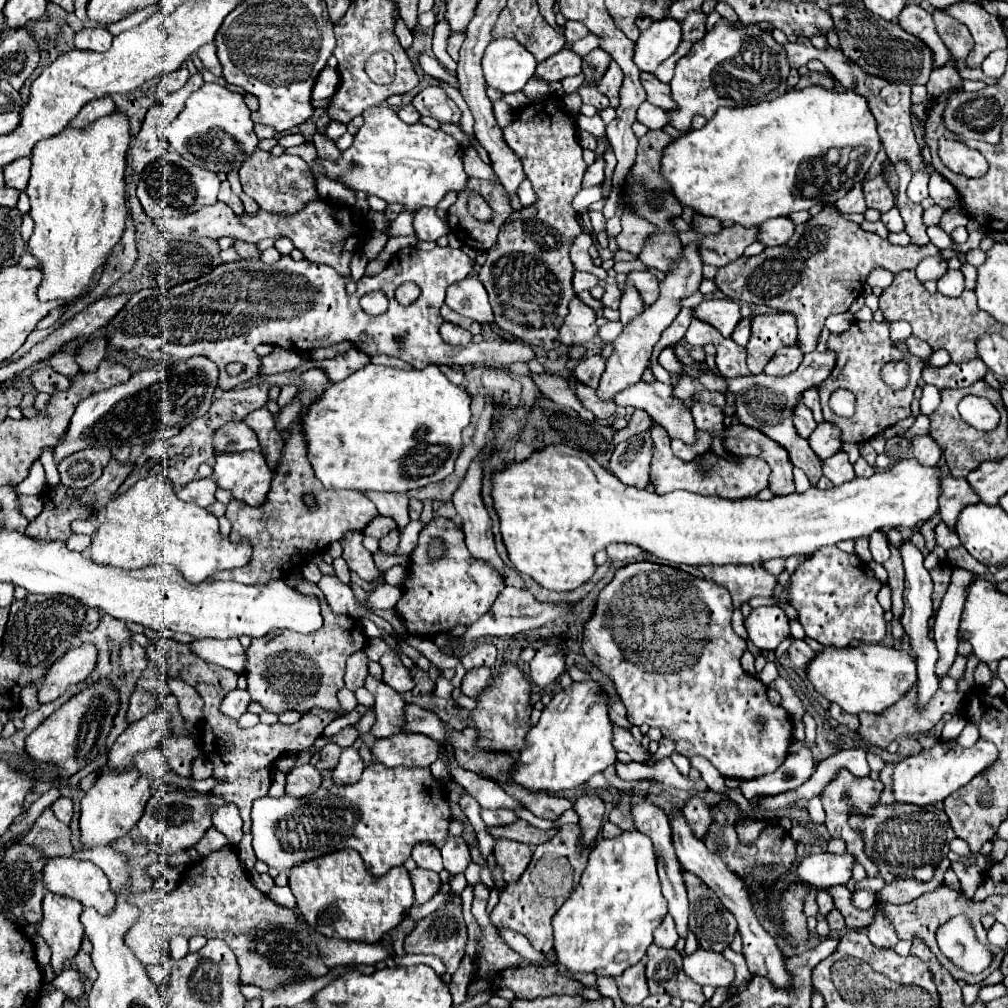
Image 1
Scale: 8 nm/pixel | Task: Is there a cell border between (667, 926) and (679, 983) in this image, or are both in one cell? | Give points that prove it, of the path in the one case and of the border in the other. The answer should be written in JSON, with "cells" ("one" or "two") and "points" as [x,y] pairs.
{"cells":"two","points":[[653,942],[656,943],[656,945],[659,945],[660,947],[665,947],[666,949],[675,947]]}

